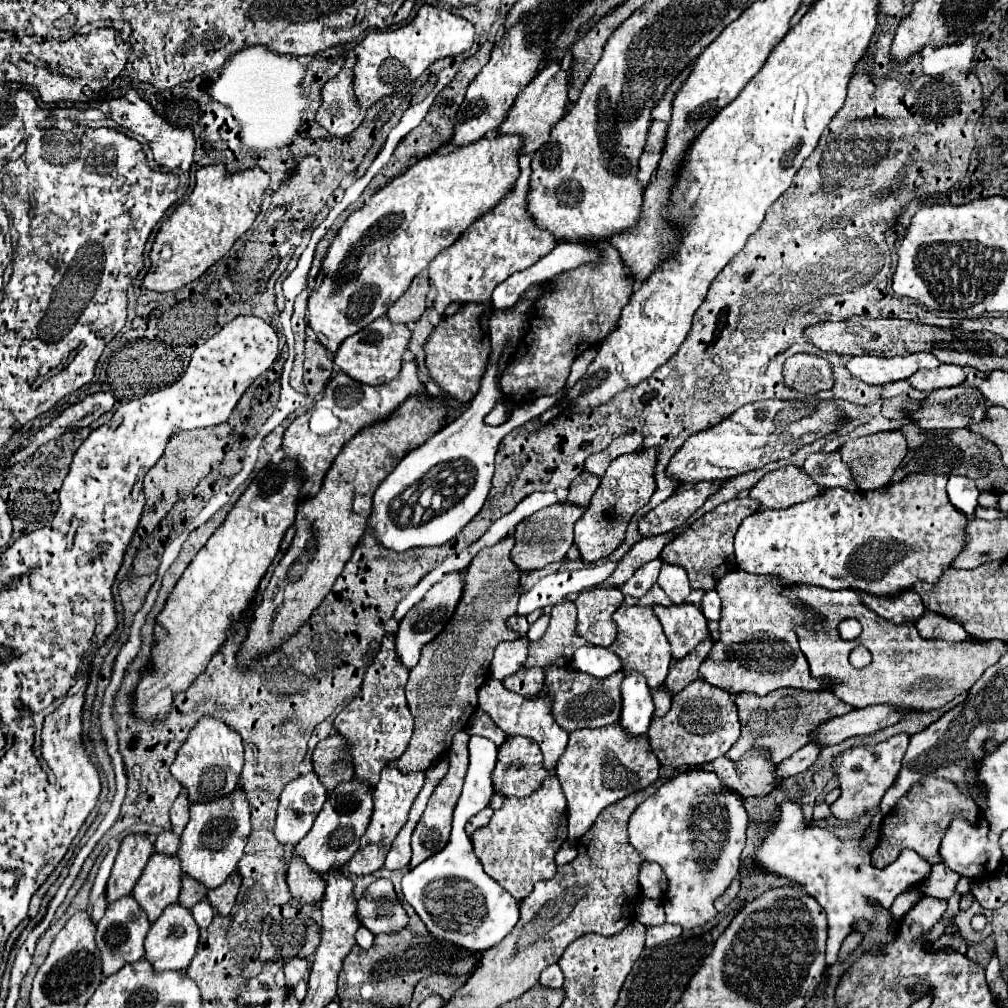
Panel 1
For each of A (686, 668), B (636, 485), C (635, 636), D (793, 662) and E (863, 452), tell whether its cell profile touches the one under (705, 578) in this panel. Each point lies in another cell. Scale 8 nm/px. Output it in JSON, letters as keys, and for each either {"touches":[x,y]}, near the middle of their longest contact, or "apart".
{"A":"apart","B":"apart","C":"apart","D":{"touches":[722,577]},"E":"apart"}

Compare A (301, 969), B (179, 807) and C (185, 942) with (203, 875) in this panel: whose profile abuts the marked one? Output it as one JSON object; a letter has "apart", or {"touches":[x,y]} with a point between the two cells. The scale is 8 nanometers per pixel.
{"A":"apart","B":{"touches":[188,819]},"C":"apart"}

